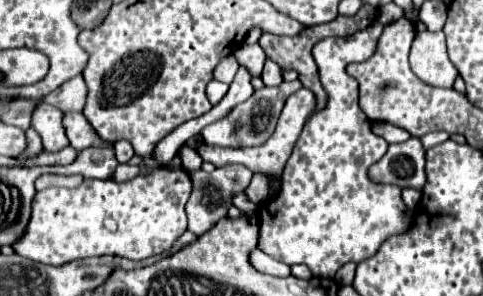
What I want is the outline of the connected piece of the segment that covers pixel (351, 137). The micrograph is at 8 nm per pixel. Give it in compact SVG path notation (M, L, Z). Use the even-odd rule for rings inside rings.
M373 22L367 28L349 34L349 36L331 36L321 40L317 46L313 46L313 58L319 68L321 84L327 92L327 104L323 110L317 110L309 116L309 120L303 126L303 132L299 140L295 142L293 154L285 164L283 170L283 186L281 192L273 198L267 198L263 204L259 204L257 216L259 216L259 248L277 258L279 262L285 262L289 266L293 264L305 264L317 278L333 278L335 272L347 264L347 262L363 262L379 250L379 246L397 234L405 234L411 230L413 214L407 214L407 206L401 200L401 190L397 186L383 186L375 184L367 178L367 168L377 162L385 150L387 142L371 132L371 122L365 116L365 112L359 108L359 90L357 80L345 72L345 66L351 62L369 60L375 54L377 40L383 32L381 22Z

